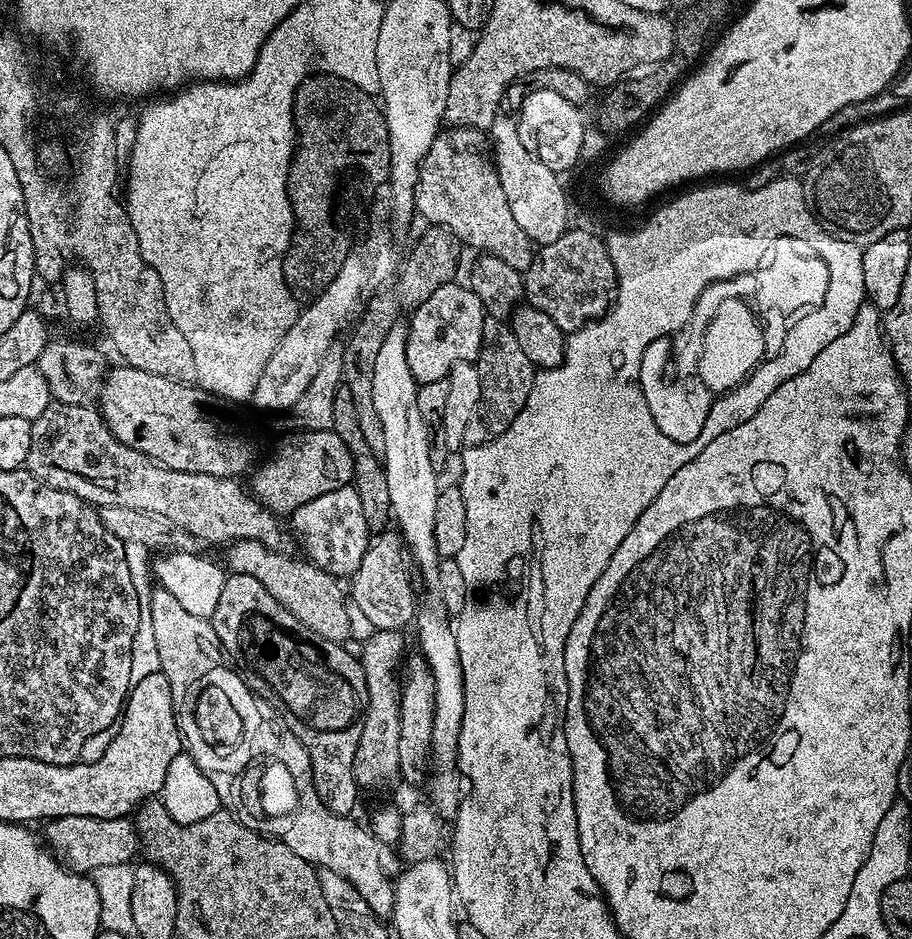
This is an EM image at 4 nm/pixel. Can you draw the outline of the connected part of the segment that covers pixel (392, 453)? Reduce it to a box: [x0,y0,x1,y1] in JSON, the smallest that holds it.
[372,322,442,571]

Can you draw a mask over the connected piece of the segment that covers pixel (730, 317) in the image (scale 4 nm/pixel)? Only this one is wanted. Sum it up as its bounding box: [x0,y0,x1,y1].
[702,302,772,396]

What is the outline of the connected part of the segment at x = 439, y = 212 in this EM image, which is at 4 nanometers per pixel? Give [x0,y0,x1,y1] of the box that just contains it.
[416,126,534,273]

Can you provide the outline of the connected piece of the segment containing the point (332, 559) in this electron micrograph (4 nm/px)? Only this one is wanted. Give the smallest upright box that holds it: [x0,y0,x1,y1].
[294,486,370,578]

